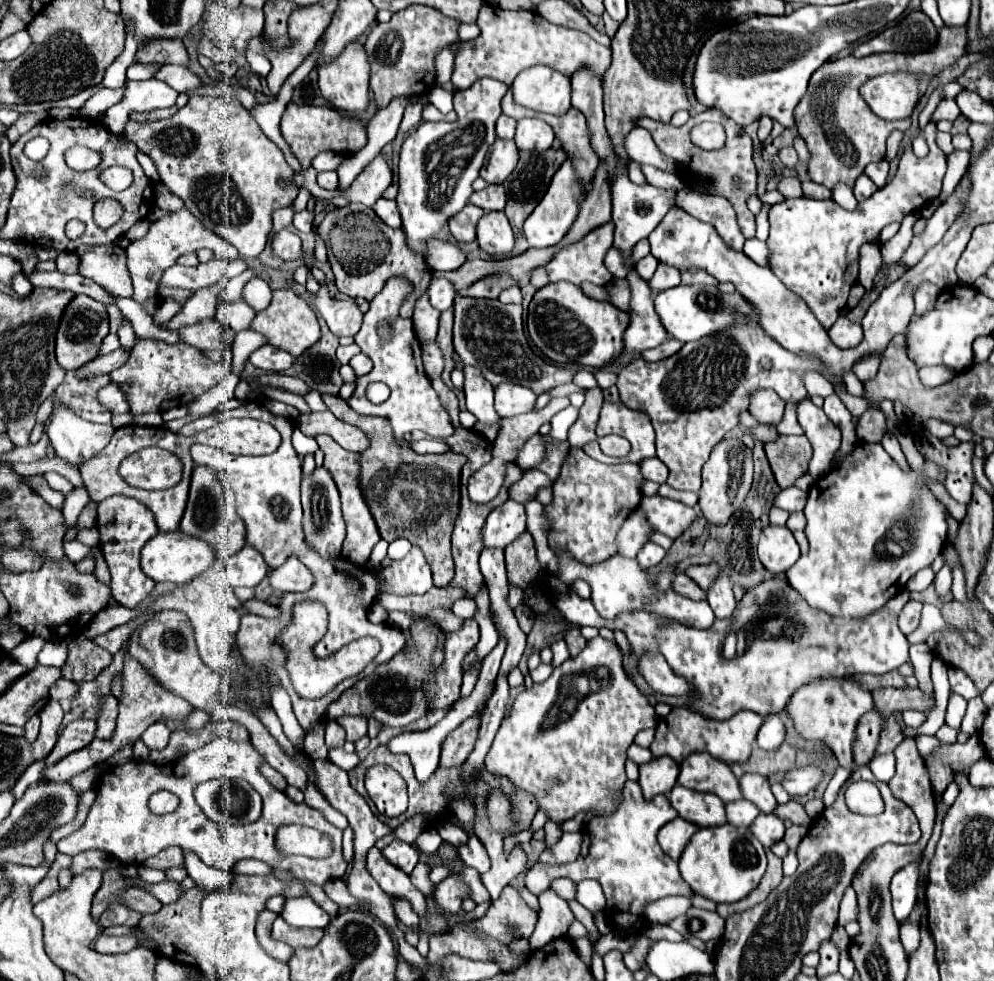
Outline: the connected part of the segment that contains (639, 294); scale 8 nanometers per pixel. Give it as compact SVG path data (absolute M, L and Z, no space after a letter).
M629 271L627 279L631 283L631 325L625 331L625 351L639 353L643 349L659 347L659 343L671 337L663 331L659 315L655 315L653 299L649 295L651 291L637 271Z

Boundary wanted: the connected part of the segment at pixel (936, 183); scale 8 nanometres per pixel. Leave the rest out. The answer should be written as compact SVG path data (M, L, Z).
M935 123L917 129L915 137L925 137L929 145L929 155L919 159L915 157L911 143L905 145L897 175L883 189L877 189L867 201L861 201L857 211L845 211L835 201L817 201L805 195L795 199L783 199L769 209L769 267L791 291L805 299L805 303L825 329L835 323L839 311L847 303L851 285L857 281L859 247L863 243L879 241L879 231L885 225L923 209L927 201L933 201L941 193L947 157L935 145L935 131Z

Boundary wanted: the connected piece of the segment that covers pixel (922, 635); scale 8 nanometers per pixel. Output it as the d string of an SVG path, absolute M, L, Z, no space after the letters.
M924 603L921 612L921 625L907 636L910 645L925 641L929 633L933 631L945 631L945 629L953 629L951 625L945 623L945 619L941 617L941 611L935 605Z

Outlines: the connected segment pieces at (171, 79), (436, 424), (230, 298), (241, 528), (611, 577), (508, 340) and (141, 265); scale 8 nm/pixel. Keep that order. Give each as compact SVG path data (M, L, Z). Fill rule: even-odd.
M161 65L153 77L165 81L167 85L171 85L179 93L183 93L185 89L193 89L193 87L203 85L203 81L197 75L193 75L187 67L181 67L181 65Z
M395 277L395 279L389 279L385 283L383 291L371 301L371 309L365 313L363 327L355 335L355 343L373 361L373 369L371 369L371 373L357 379L357 389L347 399L347 405L351 405L353 411L357 411L359 415L387 419L391 423L393 437L397 441L401 441L405 437L405 433L411 433L411 431L423 431L431 437L445 439L455 433L455 427L449 419L447 409L439 401L439 395L435 393L435 389L431 387L431 383L427 379L422 361L421 343L415 337L411 319L399 317L399 309L409 295L411 295L411 283L407 283L407 279L403 279L403 277ZM381 319L393 321L395 335L391 341L381 341L377 335L377 323ZM373 381L383 381L391 389L391 395L385 403L375 405L367 399L367 385Z
M247 269L247 271L243 271L241 275L237 275L235 279L231 279L231 281L227 283L225 291L221 293L221 299L223 299L225 303L233 303L233 301L237 301L237 299L241 297L241 289L243 289L243 285L245 285L251 277L255 277L255 273L253 273L251 269Z
M195 465L195 469L193 469L189 501L187 501L187 509L185 509L185 515L183 515L179 527L183 533L187 533L191 537L199 537L199 539L211 543L217 549L219 559L223 559L223 555L237 553L245 545L247 529L235 511L233 491L225 489L219 483L219 479L215 479L215 471L211 471L209 467L203 467L203 465Z
M559 555L559 565L561 565L561 573L559 579L565 581L567 585L571 585L575 579L585 579L591 585L591 599L595 599L595 607L601 613L601 617L605 619L613 619L615 615L619 615L621 611L635 611L635 609L645 609L643 599L651 597L653 589L651 589L651 581L647 577L647 571L639 567L637 559L627 559L627 557L619 557L613 555L611 559L585 567L581 563L577 563L575 559L571 559L569 555Z
M455 297L455 327L453 327L453 343L465 365L475 365L483 371L483 375L497 387L499 383L517 383L529 387L537 395L571 383L575 377L573 369L551 365L543 361L523 333L523 307L521 305L503 305L493 299L469 299Z
M185 207L179 213L171 213L171 215L157 219L157 221L151 221L145 237L131 241L127 247L127 267L129 267L131 279L133 279L133 287L135 287L133 299L145 301L145 299L153 297L163 271L171 265L175 265L177 257L181 257L183 253L191 253L191 251L197 251L203 247L211 249L215 253L215 257L237 259L237 249L229 241L225 241L223 237L219 237L213 231L209 231L207 227L203 227L199 223L199 219L195 219Z

